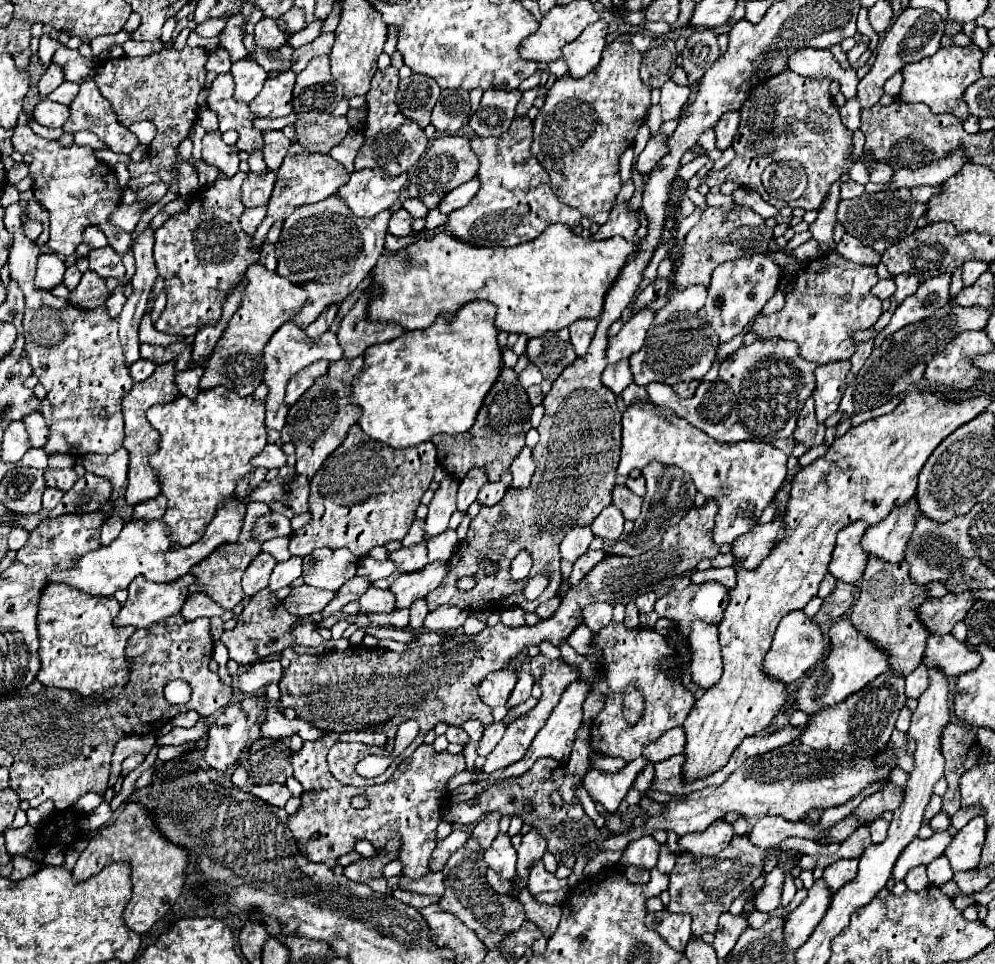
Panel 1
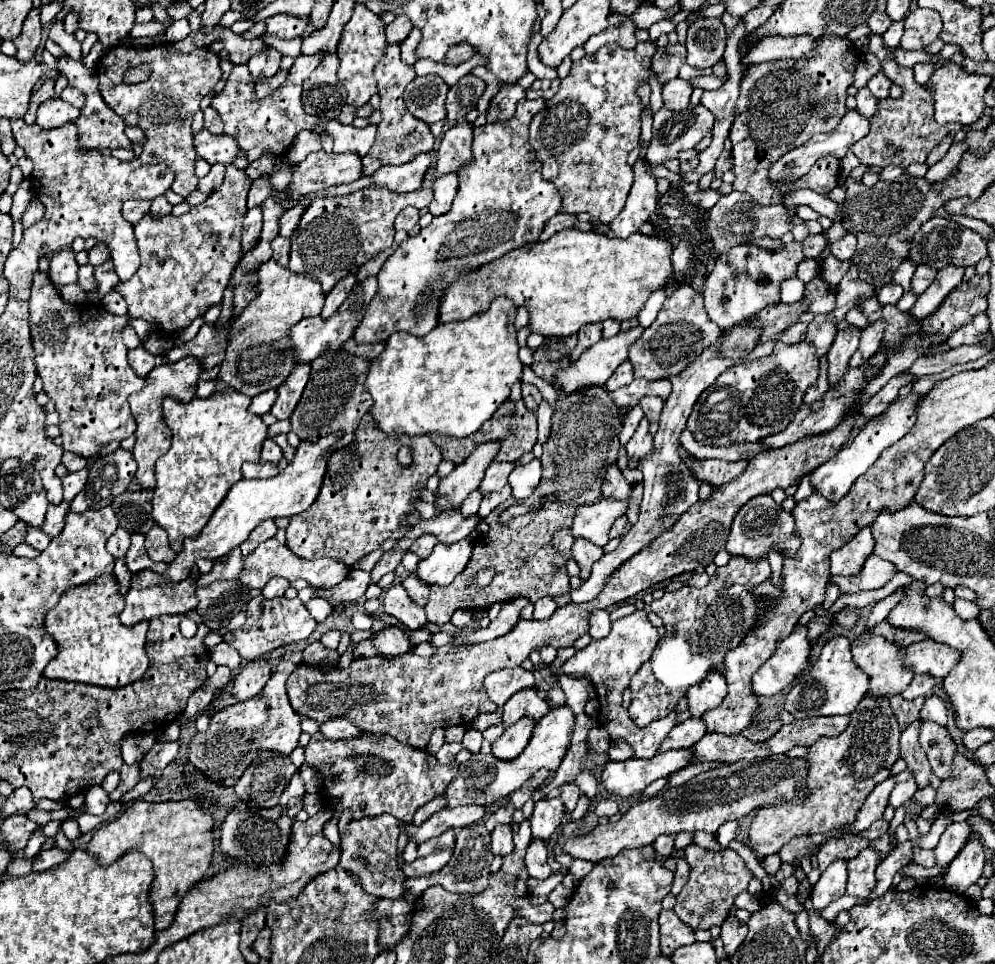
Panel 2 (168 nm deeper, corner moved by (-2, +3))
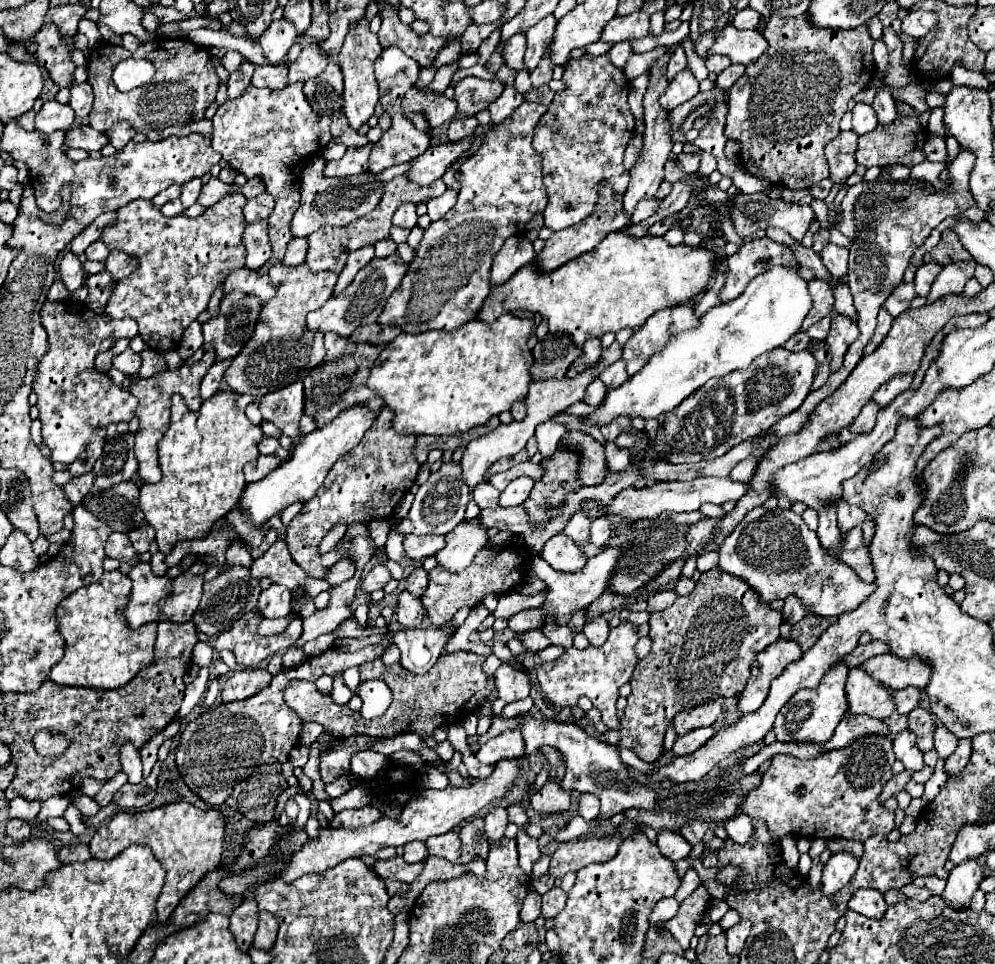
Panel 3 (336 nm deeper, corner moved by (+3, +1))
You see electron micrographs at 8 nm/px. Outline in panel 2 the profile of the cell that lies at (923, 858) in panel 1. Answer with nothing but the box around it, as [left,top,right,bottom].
[934,822,974,864]

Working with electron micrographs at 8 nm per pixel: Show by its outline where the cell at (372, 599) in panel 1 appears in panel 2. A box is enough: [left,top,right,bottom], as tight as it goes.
[382,584,426,630]

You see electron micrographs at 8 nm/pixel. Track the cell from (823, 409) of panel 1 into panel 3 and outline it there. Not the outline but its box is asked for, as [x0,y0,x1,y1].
[825,314,859,372]

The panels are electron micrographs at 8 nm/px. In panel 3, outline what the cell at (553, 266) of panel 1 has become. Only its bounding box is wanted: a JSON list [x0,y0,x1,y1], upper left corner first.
[475,230,715,348]

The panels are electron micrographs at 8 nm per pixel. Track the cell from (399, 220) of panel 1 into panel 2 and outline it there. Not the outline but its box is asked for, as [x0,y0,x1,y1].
[394,208,420,232]

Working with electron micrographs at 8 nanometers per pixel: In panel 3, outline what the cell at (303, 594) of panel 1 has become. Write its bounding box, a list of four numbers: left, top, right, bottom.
[359,564,391,594]

